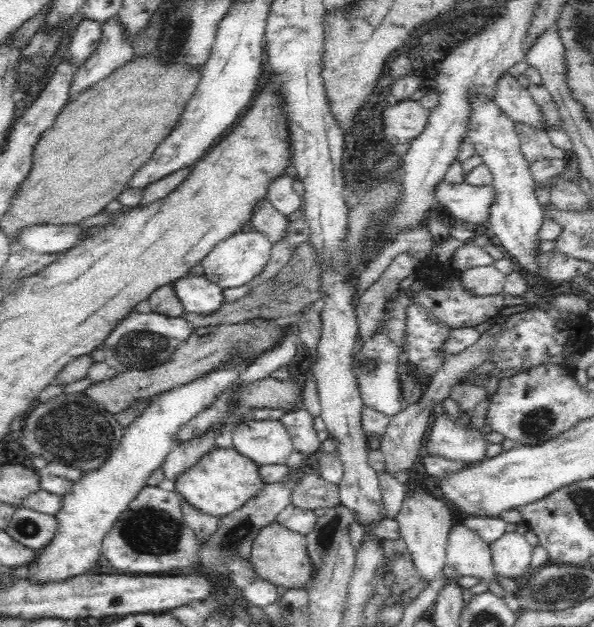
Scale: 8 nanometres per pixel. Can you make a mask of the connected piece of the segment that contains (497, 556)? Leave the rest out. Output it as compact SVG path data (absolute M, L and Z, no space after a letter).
M506 532L501 538L490 543L493 573L495 580L499 578L516 579L525 575L531 562L531 545L526 535Z

